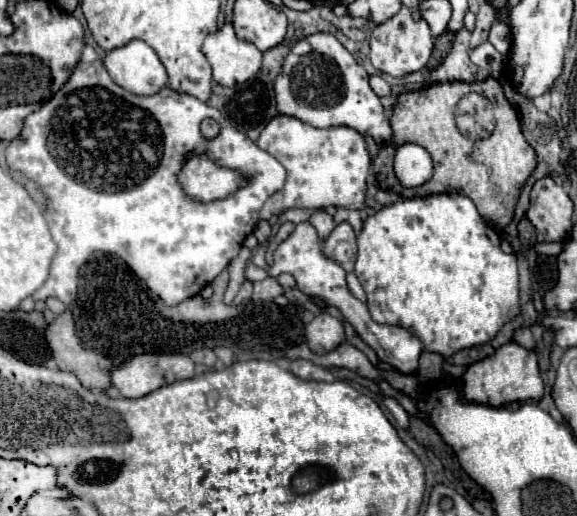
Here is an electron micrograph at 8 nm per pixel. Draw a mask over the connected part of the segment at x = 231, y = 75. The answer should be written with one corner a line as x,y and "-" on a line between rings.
230,23
204,39
204,55
212,65
214,81
224,87
252,79
262,65
262,53
252,43
238,39

